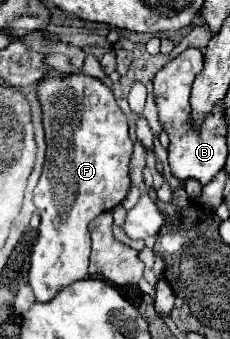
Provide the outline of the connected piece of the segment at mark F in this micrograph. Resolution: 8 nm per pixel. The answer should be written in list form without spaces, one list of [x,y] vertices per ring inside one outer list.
[[[49,74],[37,82],[37,98],[43,110],[43,128],[45,128],[45,142],[47,154],[43,164],[43,174],[35,186],[35,206],[41,216],[39,238],[33,248],[31,270],[29,270],[29,284],[39,302],[51,300],[59,288],[87,278],[89,266],[89,252],[91,252],[91,238],[87,224],[105,210],[115,208],[123,202],[129,192],[131,178],[129,178],[129,160],[133,154],[133,140],[129,138],[127,118],[119,108],[111,88],[107,88],[99,78],[87,74],[69,74],[57,76]]]

